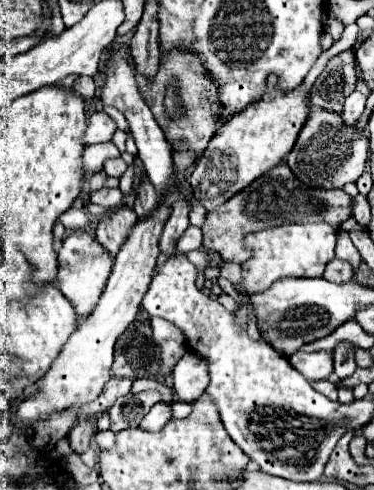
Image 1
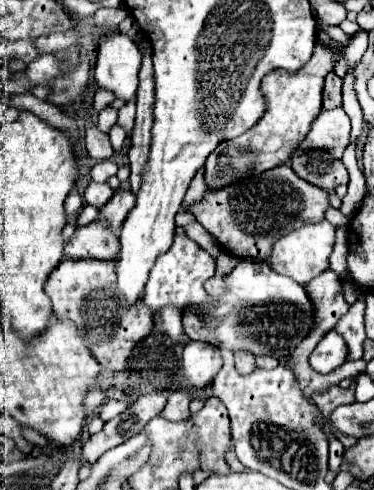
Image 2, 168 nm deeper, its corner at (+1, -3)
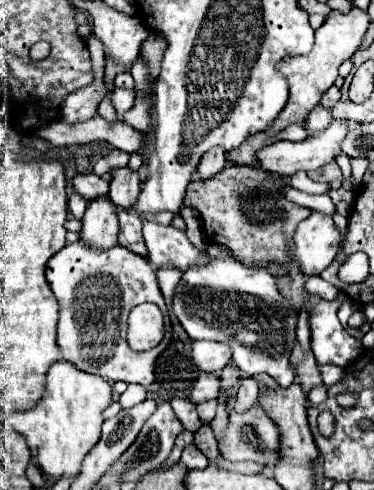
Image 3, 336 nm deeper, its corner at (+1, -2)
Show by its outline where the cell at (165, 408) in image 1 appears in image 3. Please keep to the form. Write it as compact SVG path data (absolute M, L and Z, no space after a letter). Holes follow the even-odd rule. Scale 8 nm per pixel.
M202 373L200 379L196 381L196 387L192 389L190 401L200 403L208 399L216 399L220 391L220 373Z

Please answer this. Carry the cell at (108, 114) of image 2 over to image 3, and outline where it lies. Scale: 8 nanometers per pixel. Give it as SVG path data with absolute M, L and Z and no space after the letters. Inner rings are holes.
M116 89L112 95L116 113L126 113L134 105L134 89Z

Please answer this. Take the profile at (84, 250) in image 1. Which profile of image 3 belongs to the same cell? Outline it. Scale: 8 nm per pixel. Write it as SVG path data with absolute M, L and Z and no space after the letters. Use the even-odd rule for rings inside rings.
M108 195L92 199L82 219L82 239L92 249L108 249L118 243L118 215L116 207L108 203Z

